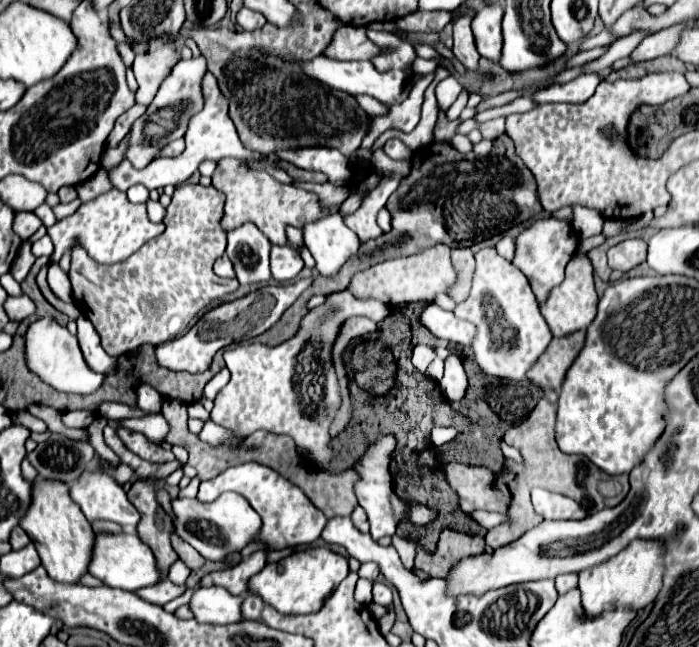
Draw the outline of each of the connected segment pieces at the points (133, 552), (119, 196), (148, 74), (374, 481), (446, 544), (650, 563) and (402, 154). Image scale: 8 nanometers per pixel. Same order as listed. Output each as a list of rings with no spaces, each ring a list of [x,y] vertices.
[[[96,533],[88,573],[108,587],[118,587],[126,591],[138,591],[160,581],[152,551],[148,551],[148,545],[144,545],[136,533]]]
[[[106,191],[98,195],[92,201],[86,201],[78,207],[78,211],[58,223],[54,223],[48,229],[48,235],[54,243],[54,261],[58,263],[64,251],[72,249],[72,243],[84,245],[84,249],[96,259],[98,263],[118,263],[128,259],[128,255],[136,253],[148,239],[160,235],[164,231],[162,223],[152,223],[146,215],[146,205],[144,203],[130,203],[126,193],[122,191]]]
[[[170,45],[138,53],[134,59],[134,77],[138,81],[136,103],[150,105],[154,95],[158,93],[158,87],[170,75],[172,67],[178,61],[180,59]]]
[[[380,435],[376,439],[378,441],[368,445],[368,451],[362,453],[362,457],[356,459],[356,463],[352,465],[352,469],[358,473],[358,481],[354,483],[354,493],[358,497],[360,507],[364,507],[364,511],[366,511],[366,515],[370,519],[370,535],[374,539],[396,533],[396,521],[394,521],[392,507],[390,507],[392,477],[390,477],[390,469],[388,469],[392,453],[396,449],[396,439],[392,435]]]
[[[444,529],[440,533],[434,553],[428,553],[416,541],[414,567],[426,571],[432,577],[444,577],[444,575],[448,575],[450,567],[454,563],[458,563],[462,557],[484,553],[484,545],[486,545],[484,537],[480,537],[480,535],[466,535],[466,533],[458,533],[452,529]]]
[[[634,539],[614,557],[580,573],[578,589],[582,591],[584,611],[588,617],[592,617],[612,607],[644,609],[656,599],[662,587],[662,575],[664,575],[664,543],[662,541],[658,543],[658,539]]]
[[[394,139],[390,143],[384,145],[384,151],[388,157],[392,159],[408,159],[410,157],[410,149],[400,141],[400,139]]]

